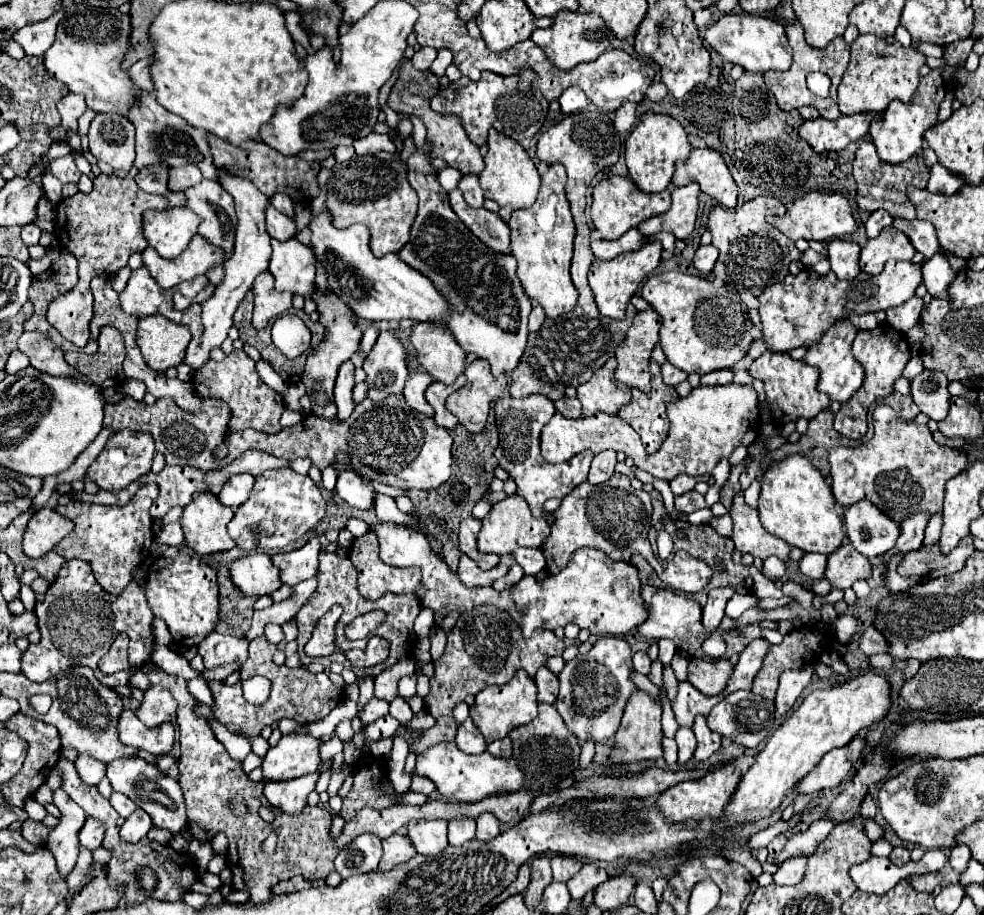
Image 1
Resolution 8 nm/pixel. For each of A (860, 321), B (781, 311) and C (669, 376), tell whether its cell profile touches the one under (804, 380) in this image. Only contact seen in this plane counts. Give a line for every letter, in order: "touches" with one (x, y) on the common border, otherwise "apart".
A: apart
B: touches (777, 352)
C: apart

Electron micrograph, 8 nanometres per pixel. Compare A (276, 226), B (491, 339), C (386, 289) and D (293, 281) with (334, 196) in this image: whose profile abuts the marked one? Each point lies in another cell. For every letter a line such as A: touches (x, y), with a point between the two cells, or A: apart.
A: apart
B: touches (416, 208)
C: touches (366, 229)
D: apart

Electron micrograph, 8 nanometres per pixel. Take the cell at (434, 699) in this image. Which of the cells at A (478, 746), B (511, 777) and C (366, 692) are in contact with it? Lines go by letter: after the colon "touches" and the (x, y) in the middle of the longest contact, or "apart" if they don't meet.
A: touches (456, 732)
B: touches (435, 744)
C: apart

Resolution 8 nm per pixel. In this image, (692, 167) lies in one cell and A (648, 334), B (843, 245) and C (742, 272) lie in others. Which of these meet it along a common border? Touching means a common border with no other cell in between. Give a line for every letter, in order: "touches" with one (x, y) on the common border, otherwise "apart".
A: apart
B: apart
C: touches (727, 207)

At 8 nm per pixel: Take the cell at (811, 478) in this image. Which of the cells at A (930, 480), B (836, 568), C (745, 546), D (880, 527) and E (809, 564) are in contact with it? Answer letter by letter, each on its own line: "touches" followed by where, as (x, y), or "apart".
A: touches (831, 490)
B: touches (834, 550)
C: touches (771, 532)
D: touches (842, 525)
E: touches (817, 552)

